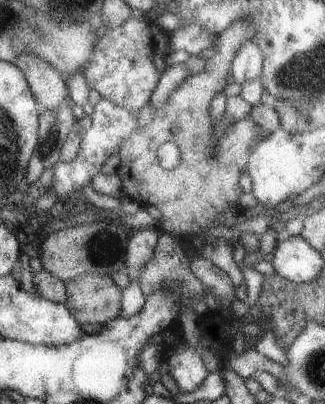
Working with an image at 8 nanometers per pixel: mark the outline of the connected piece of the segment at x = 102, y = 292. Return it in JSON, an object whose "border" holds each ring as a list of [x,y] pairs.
{"border":[[[97,274],[84,275],[79,279],[71,280],[67,283],[67,295],[68,300],[65,304],[79,325],[92,323],[105,325],[113,320],[113,318],[119,316],[119,302],[121,302],[119,298],[121,298],[121,292],[111,282],[109,276],[100,276]]]}

